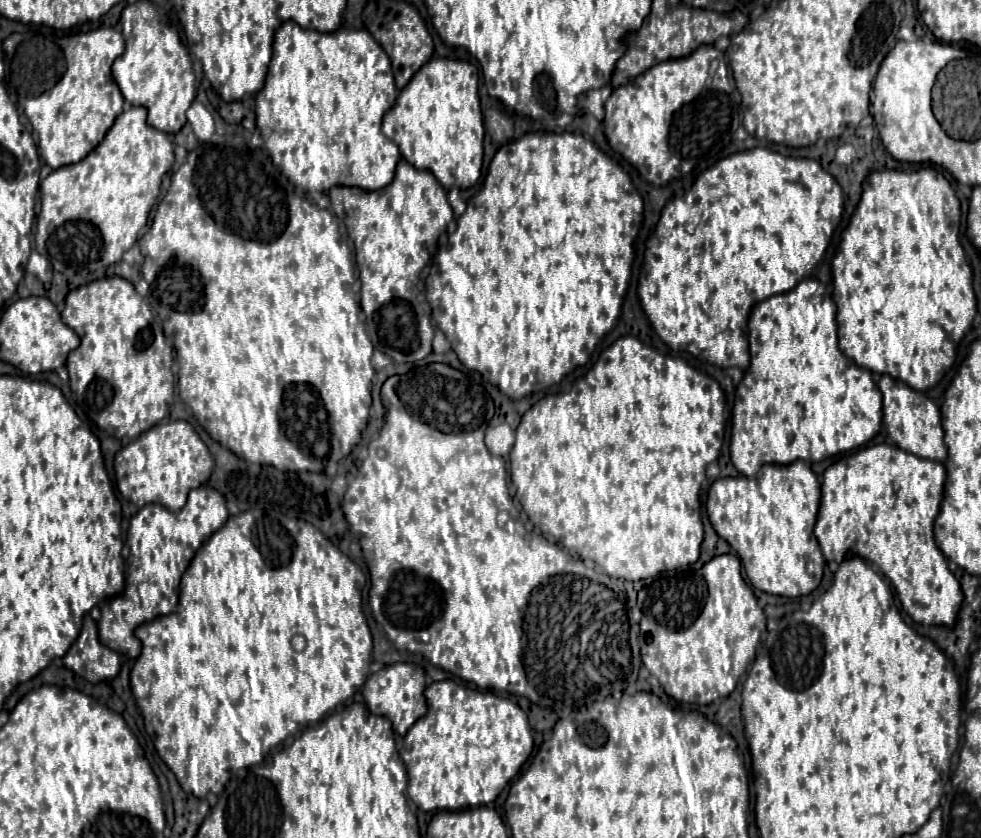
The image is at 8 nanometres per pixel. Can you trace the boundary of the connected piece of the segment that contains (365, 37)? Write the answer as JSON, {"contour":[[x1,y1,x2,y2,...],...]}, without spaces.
{"contour":[[285,22,275,32,273,58,265,86,255,96,257,128,273,164,301,192,323,194,339,184,375,192,375,188,391,184,395,164,401,160,399,148,381,132,383,116,391,110,395,100,397,88,389,56,367,30,349,30,343,26,333,34,321,34,317,30,305,30,295,22]]}

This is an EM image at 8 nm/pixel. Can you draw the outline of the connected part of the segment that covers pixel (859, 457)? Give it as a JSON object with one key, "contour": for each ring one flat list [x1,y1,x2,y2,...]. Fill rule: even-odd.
{"contour":[[887,444,861,448,825,470,815,536,827,562,841,564,847,556,869,560,883,576,889,578,897,590,903,610,917,624,953,628,959,620,963,590,949,570,943,552,939,552,931,528,931,524,935,524,935,516,939,516,939,500,943,500,943,476,947,476,947,472,941,462,917,458,901,448]]}

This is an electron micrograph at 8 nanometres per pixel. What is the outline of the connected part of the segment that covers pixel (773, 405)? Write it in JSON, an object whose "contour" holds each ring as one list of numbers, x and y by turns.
{"contour":[[803,280,799,282,791,292,787,294,779,294,779,296,771,296,769,300,763,300,759,304,753,306,751,316,749,316,749,352,751,352,751,366,743,378,743,382,737,388,737,396,735,396,735,406,733,406,733,428,731,428,731,460,733,466,743,474,743,476,757,476,759,468,763,464,791,464,795,460,807,460,807,462,821,462,829,456,841,454,841,452,849,452,855,450,863,444,867,444,869,440,873,440,881,426,883,426,883,396,871,376,869,370,859,368,853,360,847,360,847,356,843,356,843,352,839,352,839,344,837,344,837,322,835,322,835,302,831,298,831,294,827,292,827,288,815,280]]}

